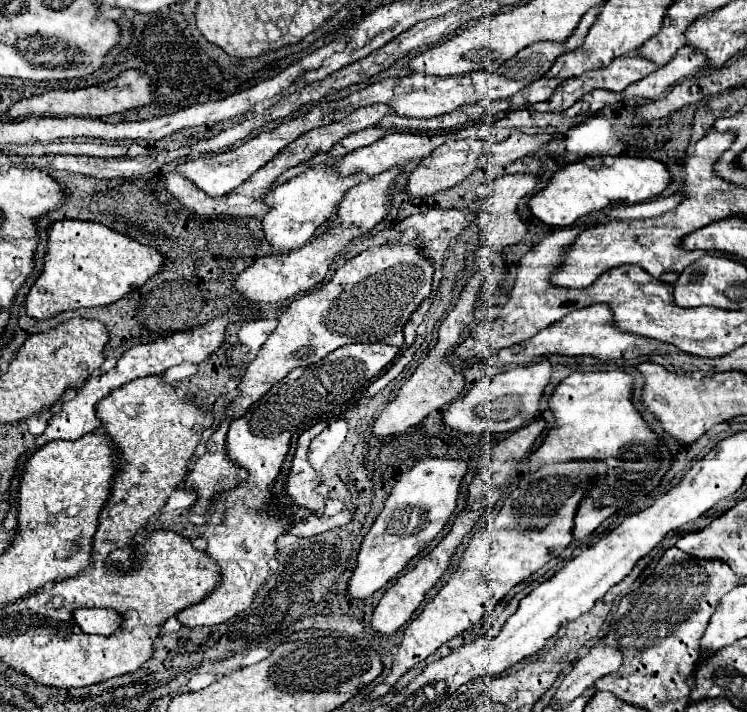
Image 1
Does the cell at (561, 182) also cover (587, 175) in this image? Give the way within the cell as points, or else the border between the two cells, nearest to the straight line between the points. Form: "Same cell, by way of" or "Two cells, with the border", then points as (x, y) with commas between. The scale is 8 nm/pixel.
Same cell, by way of (575, 185)

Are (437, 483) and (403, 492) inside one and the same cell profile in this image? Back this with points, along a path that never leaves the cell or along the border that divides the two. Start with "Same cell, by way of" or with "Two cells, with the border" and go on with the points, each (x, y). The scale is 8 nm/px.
Same cell, by way of (420, 489)

